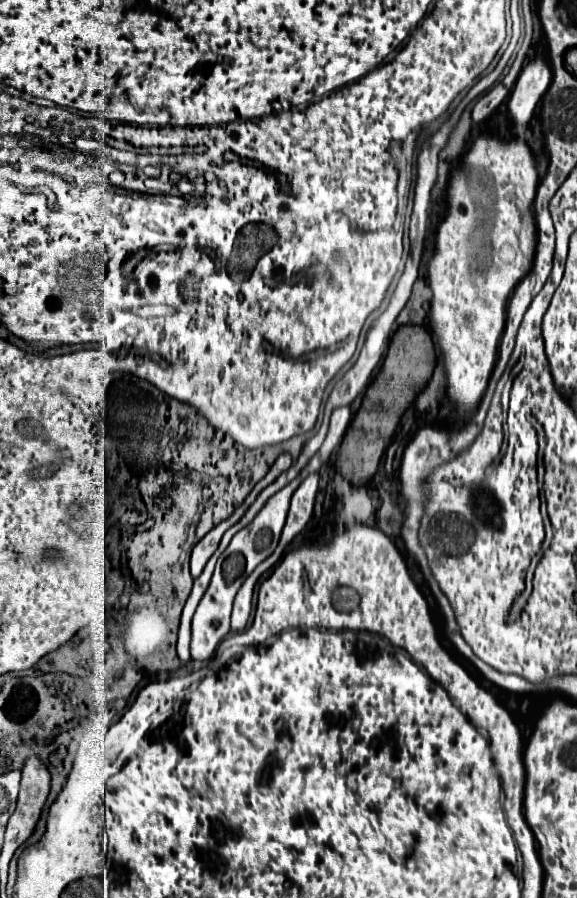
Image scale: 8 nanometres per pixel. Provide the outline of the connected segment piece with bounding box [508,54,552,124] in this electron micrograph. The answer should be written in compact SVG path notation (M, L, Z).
M536 54L536 58L530 60L526 68L520 72L520 78L516 80L516 86L508 100L508 108L514 122L526 124L532 118L532 112L538 100L548 90L550 82L552 82L552 70L548 68L544 56Z

